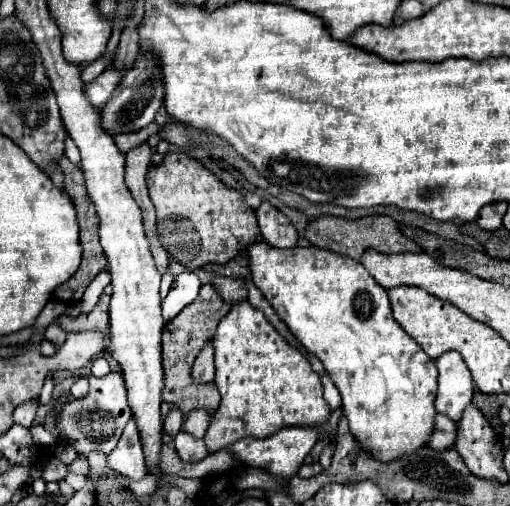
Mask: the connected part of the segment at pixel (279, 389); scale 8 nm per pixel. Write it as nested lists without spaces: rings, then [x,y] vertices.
[[[248,302],[234,304],[234,308],[220,320],[218,330],[212,338],[214,360],[216,360],[216,386],[222,394],[220,408],[214,412],[214,420],[204,436],[208,452],[218,452],[234,442],[254,436],[266,438],[284,426],[324,426],[328,420],[328,404],[322,398],[320,376],[312,370],[310,362],[294,350],[284,338],[268,324],[264,314],[252,308]]]

